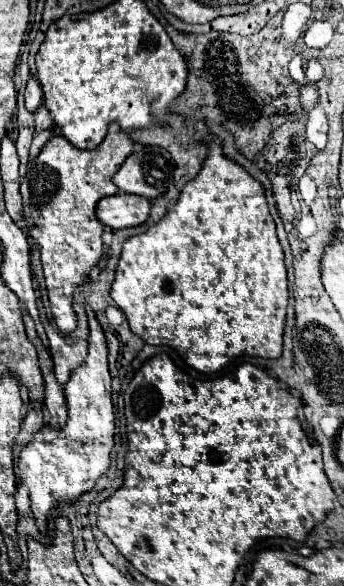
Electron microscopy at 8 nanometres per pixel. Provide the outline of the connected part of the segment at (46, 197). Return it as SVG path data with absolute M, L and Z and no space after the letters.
M117 124L109 126L105 140L95 150L79 150L63 136L53 136L21 180L19 192L23 200L23 220L27 222L27 232L39 250L49 306L63 336L69 336L77 326L73 292L83 284L85 274L89 274L103 254L103 226L95 216L95 204L101 198L119 192L111 182L111 176L131 152L133 142Z

